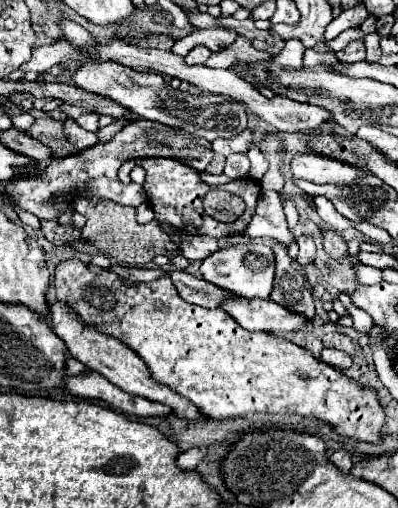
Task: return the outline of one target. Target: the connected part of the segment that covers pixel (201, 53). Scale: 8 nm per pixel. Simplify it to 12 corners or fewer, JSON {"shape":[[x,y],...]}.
{"shape":[[198,45],[185,56],[188,65],[205,65],[211,51]]}

